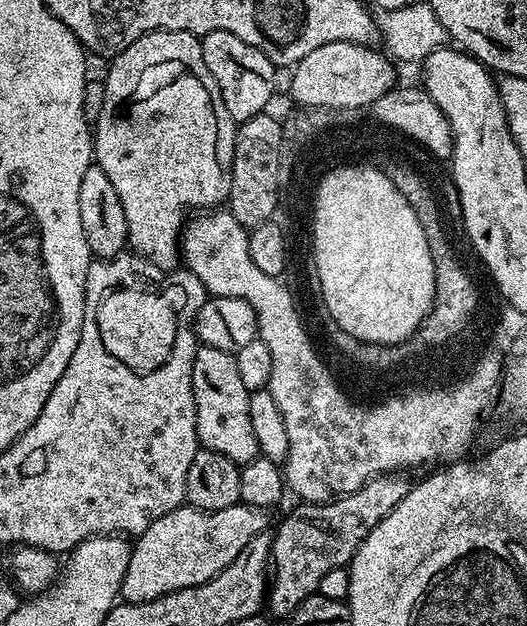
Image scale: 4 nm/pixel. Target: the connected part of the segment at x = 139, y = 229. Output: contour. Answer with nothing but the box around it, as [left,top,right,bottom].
[92,29,236,267]

